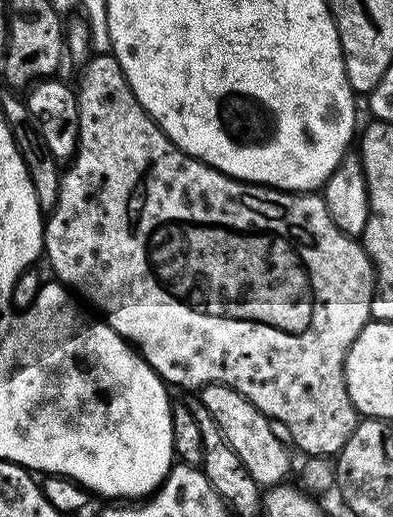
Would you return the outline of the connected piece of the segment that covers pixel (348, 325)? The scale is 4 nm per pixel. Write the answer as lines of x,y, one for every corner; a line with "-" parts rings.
92,55
82,68
76,95
79,119
76,152
74,159
60,175
55,209
46,217
43,226
43,256
55,275
52,277
84,301
87,299
89,303
96,304
103,311
105,323
121,339
134,346
146,364
168,385
200,390
207,384
224,384
243,395
269,420
283,422
291,435
290,443
296,444
304,457
338,456
361,419
349,398
345,382
345,358
357,334
361,334
363,327
372,320
375,268
362,243
356,237
344,234
337,222
333,222
327,201
322,195
315,192
282,192
266,184
249,184
245,180
226,176
224,172
210,168
204,160
182,152
159,129
158,122
145,111
141,102
137,102
125,78
125,70
121,70
115,56

